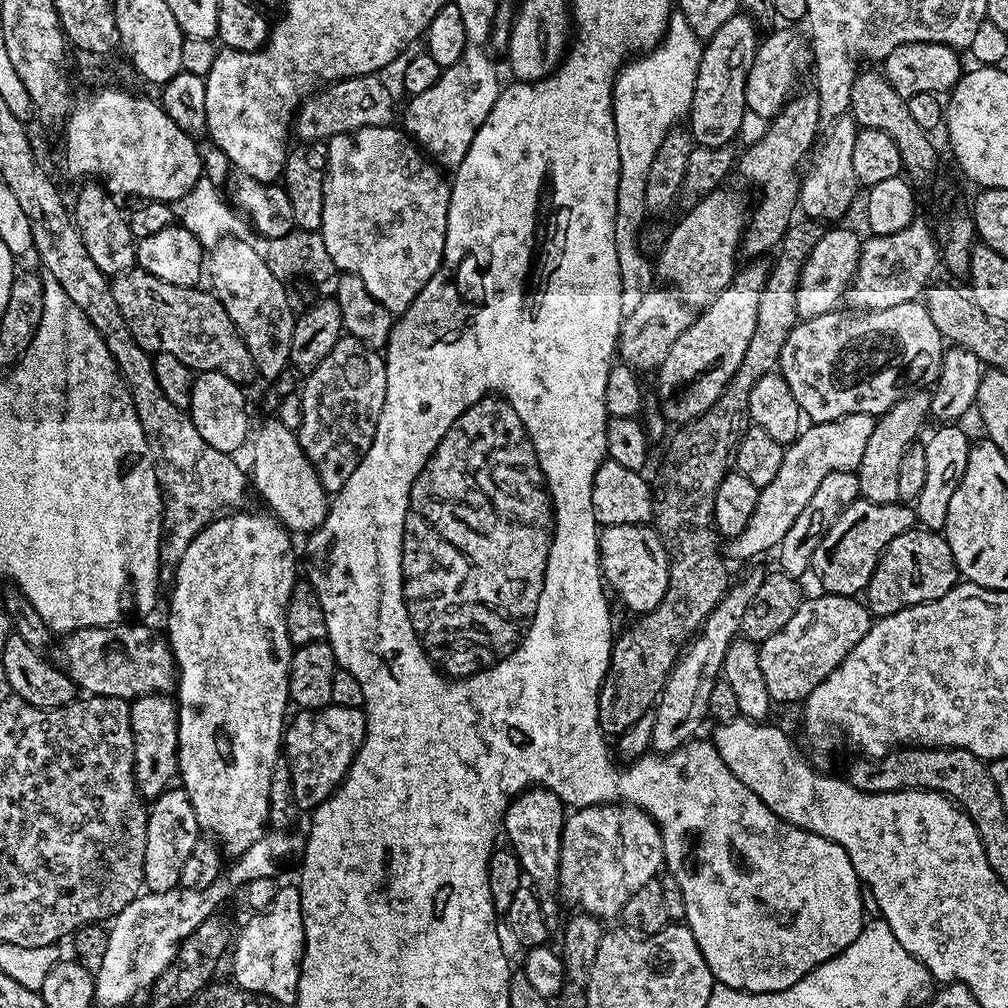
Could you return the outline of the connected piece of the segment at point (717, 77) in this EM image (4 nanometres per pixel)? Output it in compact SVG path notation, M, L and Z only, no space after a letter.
M737 14L718 30L702 48L698 78L694 82L692 108L686 117L695 143L716 148L731 145L739 137L742 114L746 110L746 78L756 57L757 21L747 14Z

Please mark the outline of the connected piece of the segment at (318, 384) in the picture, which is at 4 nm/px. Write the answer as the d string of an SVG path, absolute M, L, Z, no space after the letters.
M347 334L341 335L340 340L328 353L326 358L322 358L318 366L311 372L307 373L305 382L303 381L302 387L299 389L300 405L302 406L302 422L298 429L298 437L300 439L300 446L305 452L306 458L312 463L317 476L320 479L321 485L328 494L335 494L342 490L342 486L346 486L346 478L350 478L350 474L354 474L354 470L358 470L358 466L362 462L362 458L366 454L366 450L370 450L372 439L376 433L378 426L378 418L382 414L382 406L386 402L386 386L388 379L386 378L386 366L384 365L383 355L377 349L366 346L361 340L355 340L353 336Z

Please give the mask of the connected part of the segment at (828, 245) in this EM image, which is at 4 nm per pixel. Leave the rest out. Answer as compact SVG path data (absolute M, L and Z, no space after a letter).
M832 226L824 231L822 238L818 238L818 246L810 250L802 266L796 287L796 315L800 320L818 318L827 312L837 311L839 304L836 303L845 299L848 285L856 277L862 240L850 229L840 227L844 226Z

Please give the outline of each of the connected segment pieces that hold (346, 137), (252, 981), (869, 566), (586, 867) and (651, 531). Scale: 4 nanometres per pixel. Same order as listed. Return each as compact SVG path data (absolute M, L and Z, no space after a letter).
M399 127L359 128L327 141L328 175L324 177L320 234L334 266L358 278L386 310L405 312L422 286L434 278L446 246L446 218L452 193L445 173Z
M280 886L270 906L249 915L244 929L237 931L230 948L232 976L236 987L246 992L261 992L285 1006L296 1003L300 963L304 953L304 927L299 887Z
M857 498L853 504L846 506L846 510L842 510L842 514L838 514L838 518L832 523L830 530L826 530L822 542L818 542L818 550L814 550L812 559L811 575L816 575L816 580L824 587L821 589L825 593L834 596L859 597L867 589L870 578L880 561L880 555L884 553L886 546L890 546L890 542L894 542L894 538L898 538L898 534L909 532L911 528L917 527L917 524L916 513L907 503L879 504Z
M592 804L589 808L575 809L565 819L559 891L565 905L576 904L572 906L592 916L619 917L626 902L646 882L657 879L664 867L660 828L647 812L632 804Z
M609 524L598 532L600 570L607 587L620 598L632 614L654 610L662 602L668 585L668 555L655 527L648 524Z

